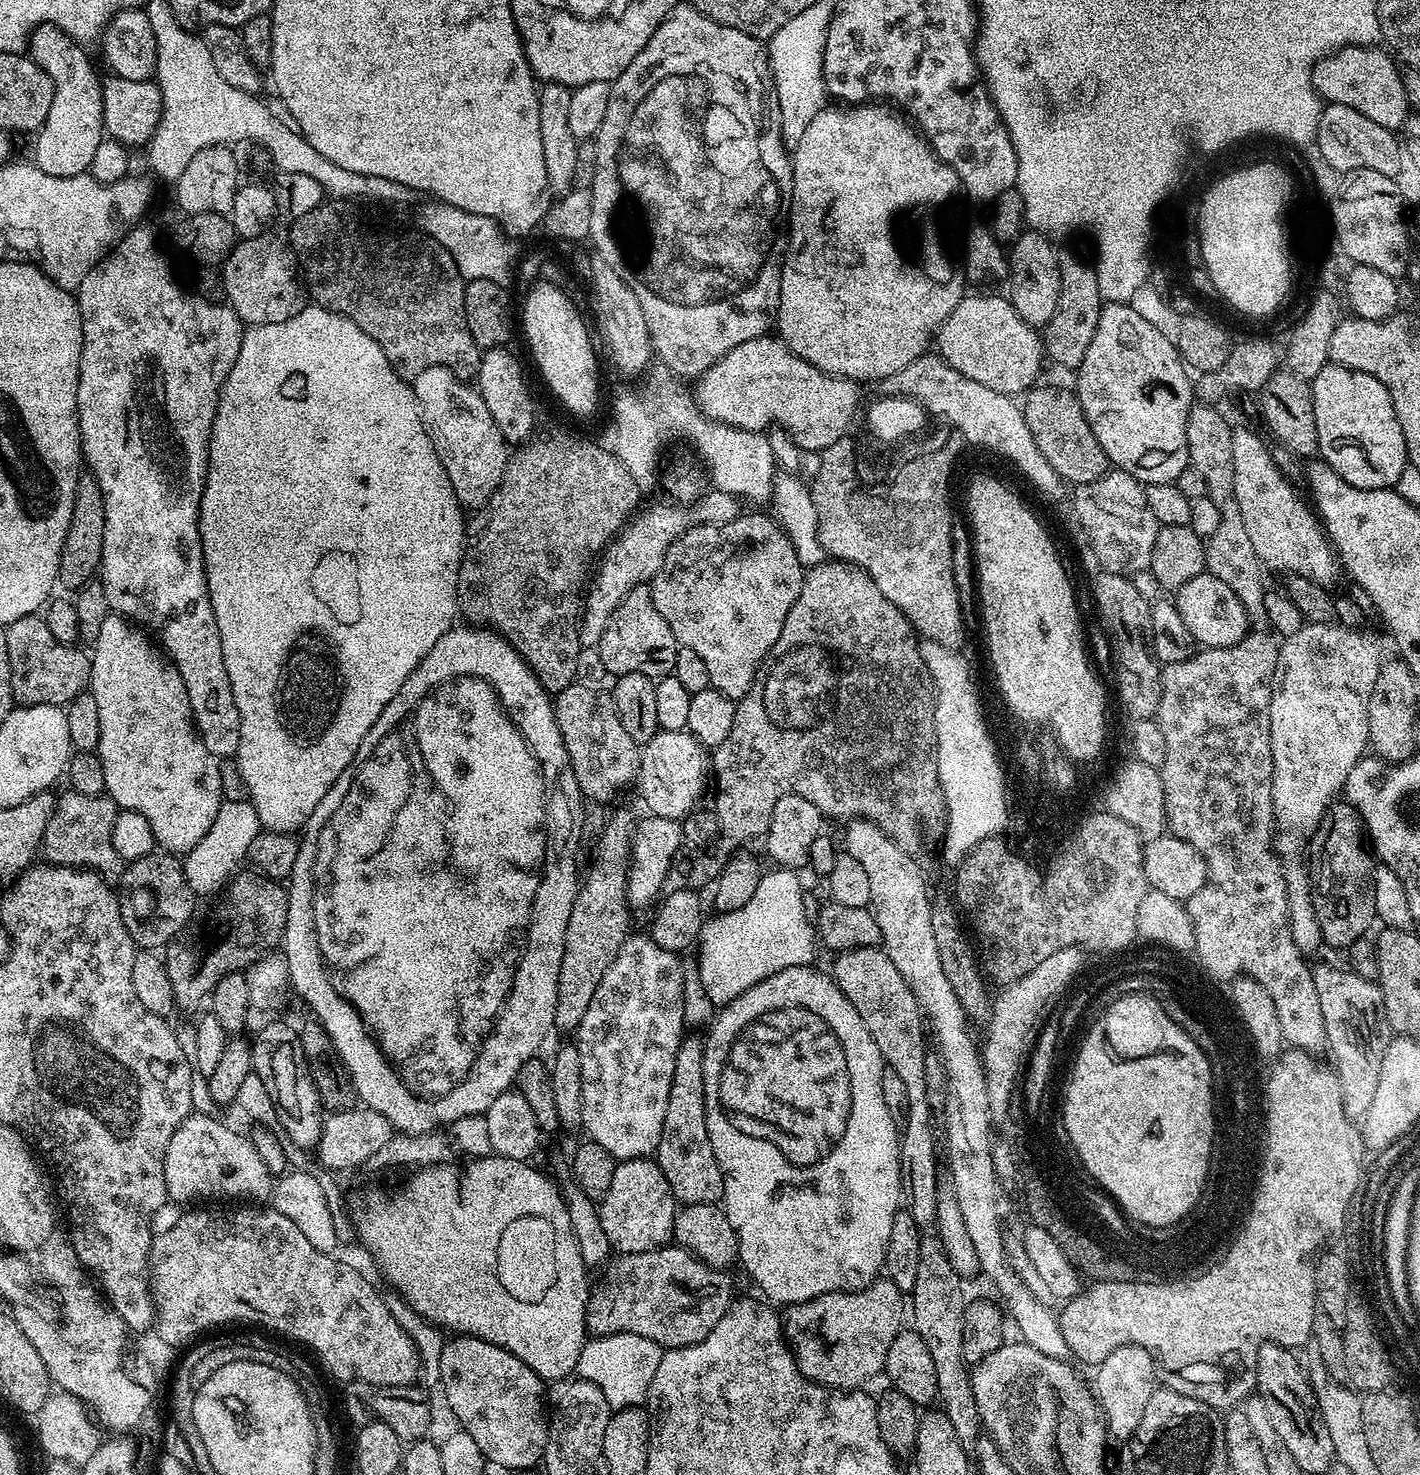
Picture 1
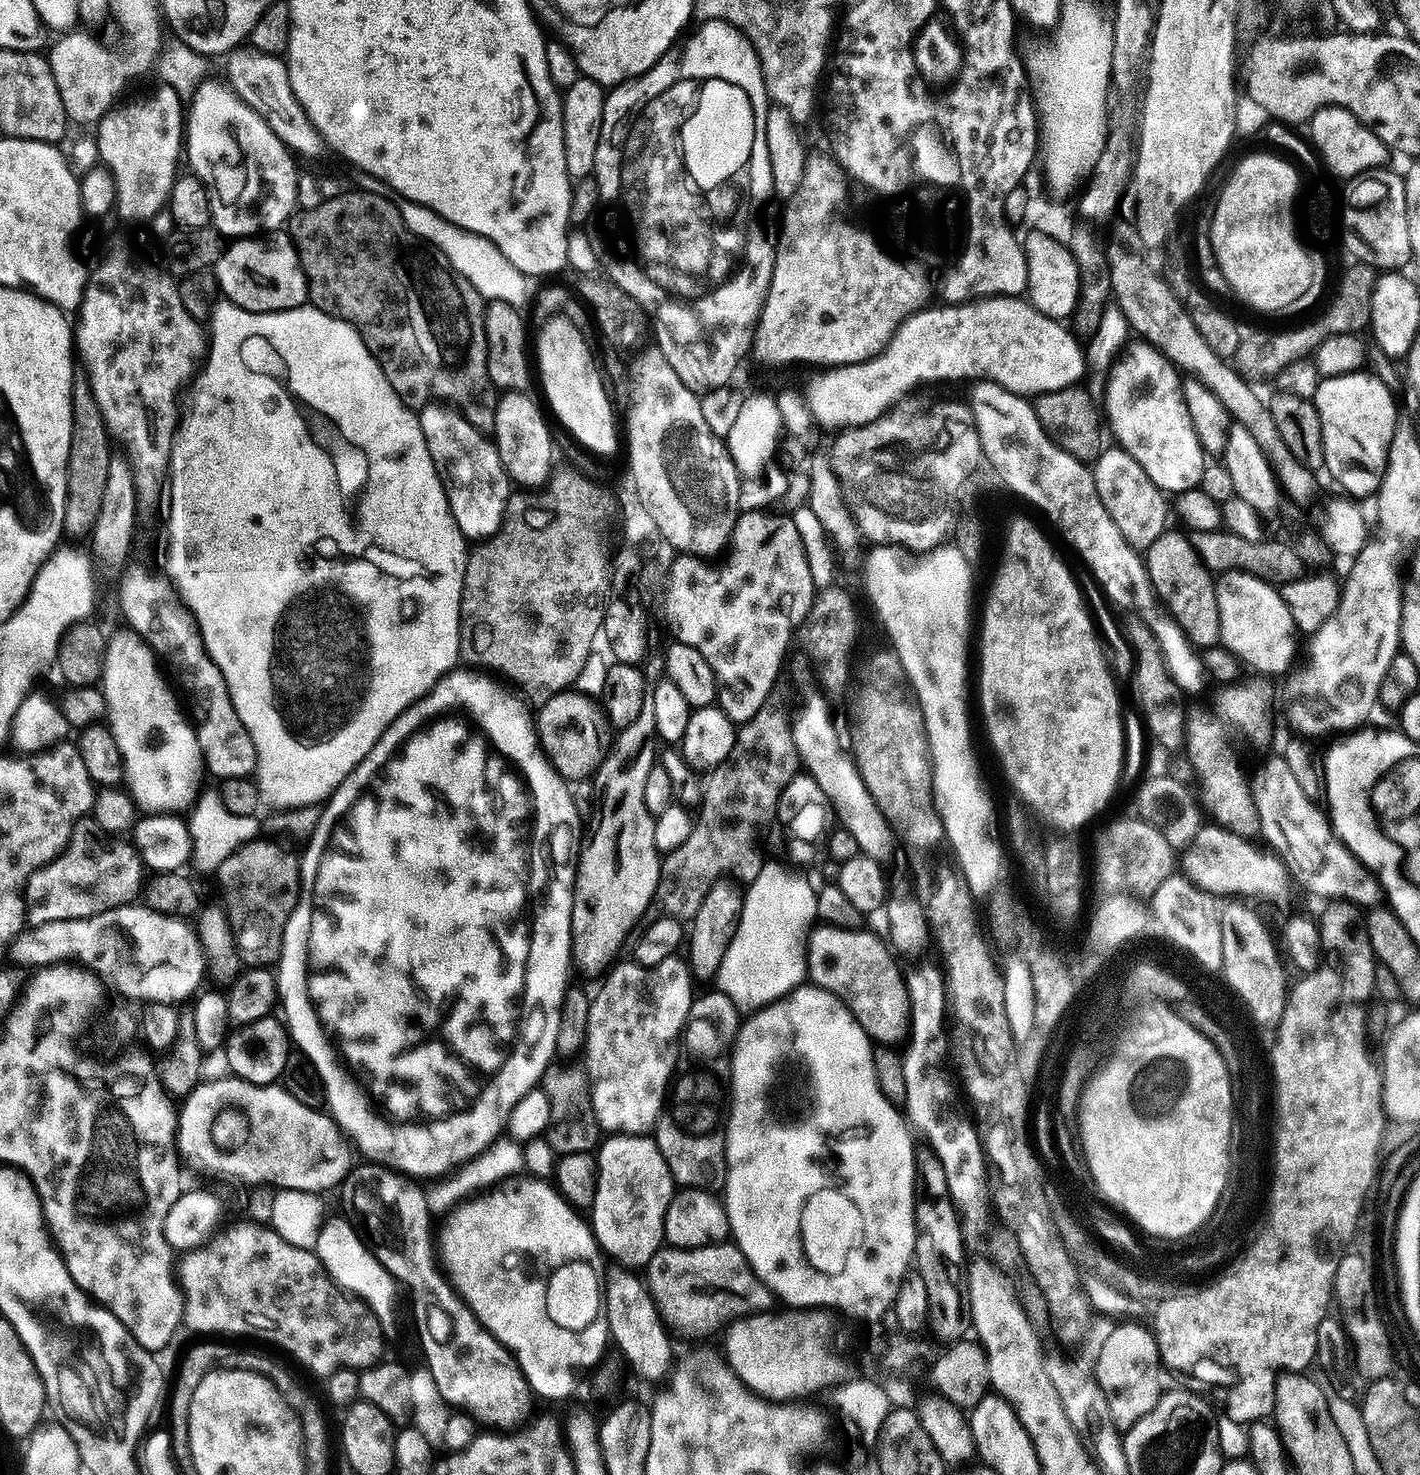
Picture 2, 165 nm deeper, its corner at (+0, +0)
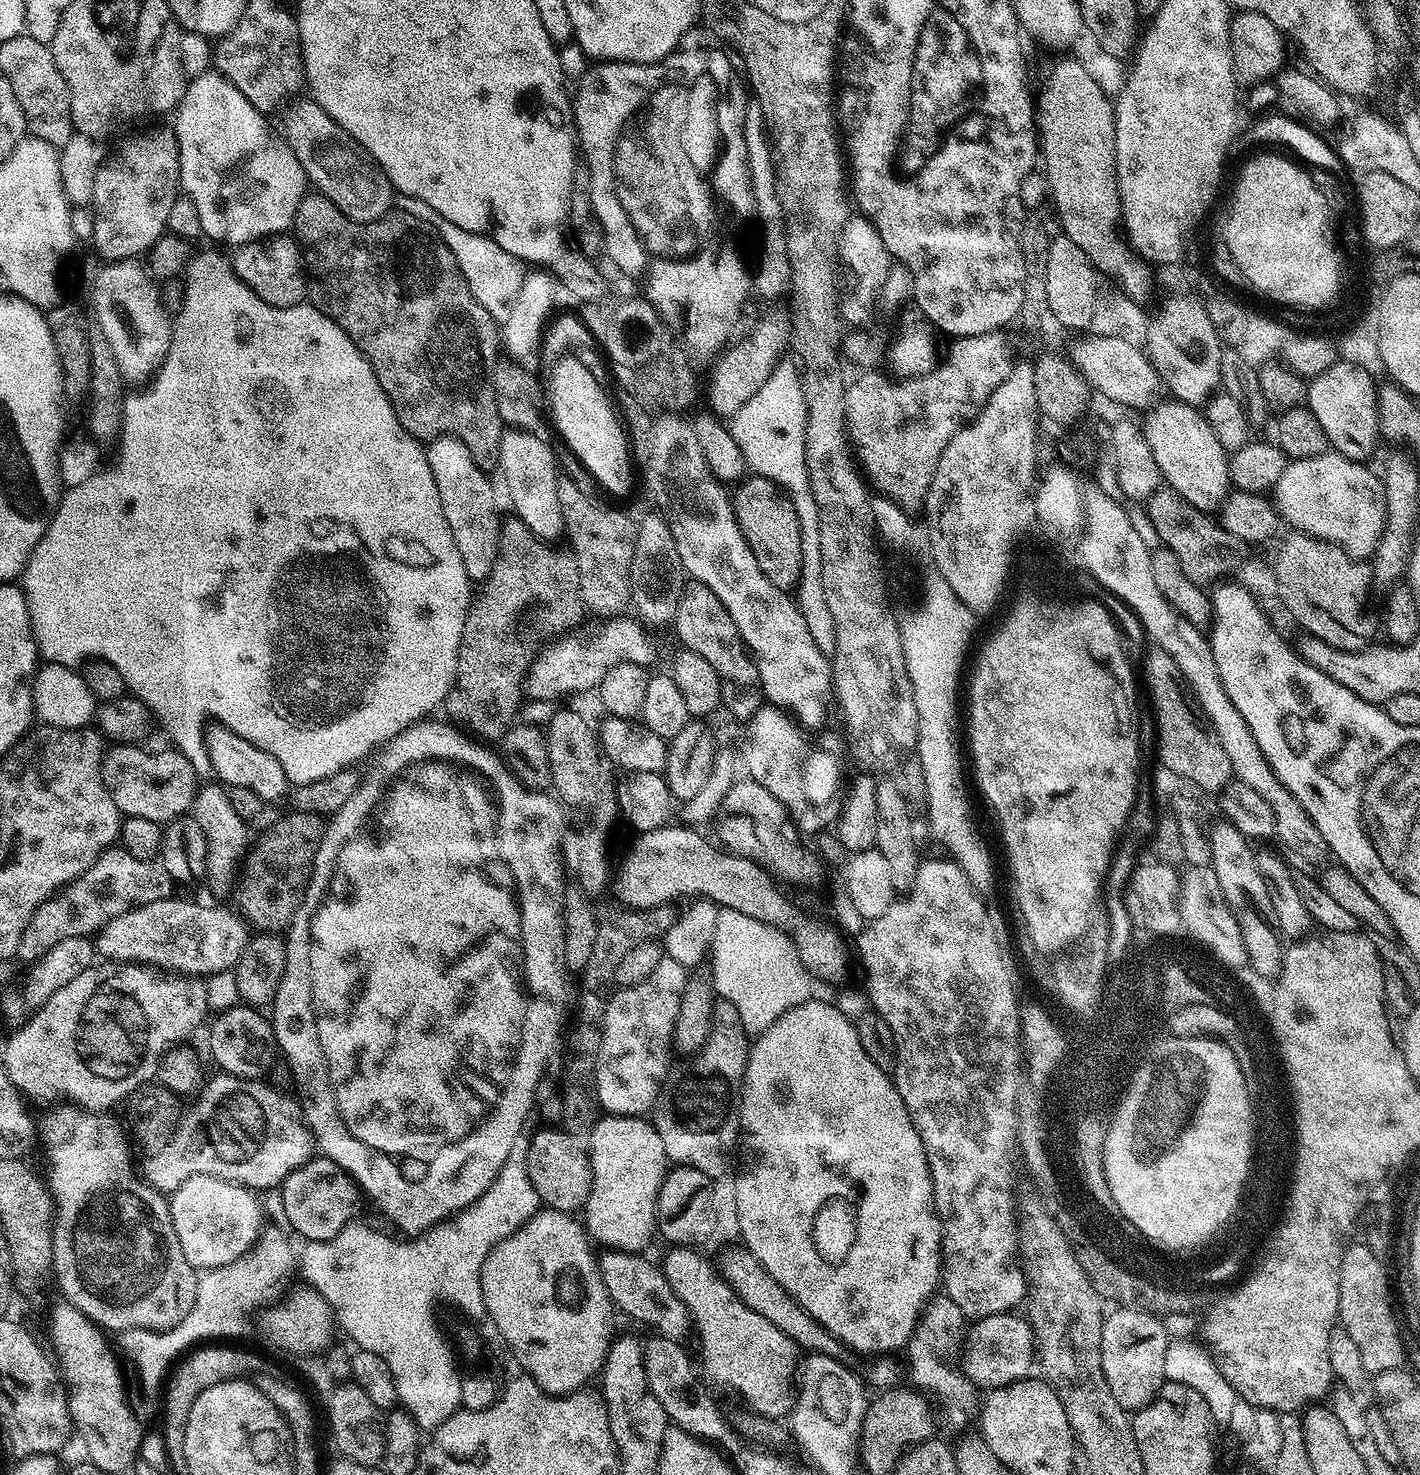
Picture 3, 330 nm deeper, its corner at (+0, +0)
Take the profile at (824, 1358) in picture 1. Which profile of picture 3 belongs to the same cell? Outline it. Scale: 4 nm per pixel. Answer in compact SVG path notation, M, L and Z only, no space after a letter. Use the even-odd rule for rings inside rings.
M672 1246L667 1249L668 1257L662 1261L664 1277L674 1286L674 1294L682 1298L686 1310L692 1316L694 1325L695 1339L700 1339L700 1356L704 1359L704 1368L708 1371L708 1376L712 1380L717 1380L720 1384L725 1384L728 1388L733 1388L741 1396L743 1403L751 1411L757 1412L759 1416L770 1416L773 1418L784 1418L791 1413L793 1403L798 1395L798 1349L796 1343L774 1322L769 1322L762 1318L762 1314L750 1310L736 1296L736 1292L713 1268L711 1263L708 1264L699 1256L696 1248L682 1248Z

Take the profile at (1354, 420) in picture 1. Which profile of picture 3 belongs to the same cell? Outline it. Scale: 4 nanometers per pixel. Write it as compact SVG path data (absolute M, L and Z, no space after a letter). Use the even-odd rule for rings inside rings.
M1337 362L1322 374L1311 377L1306 406L1326 430L1329 445L1346 458L1371 461L1376 438L1381 435L1380 412L1377 408L1377 381L1358 366Z

